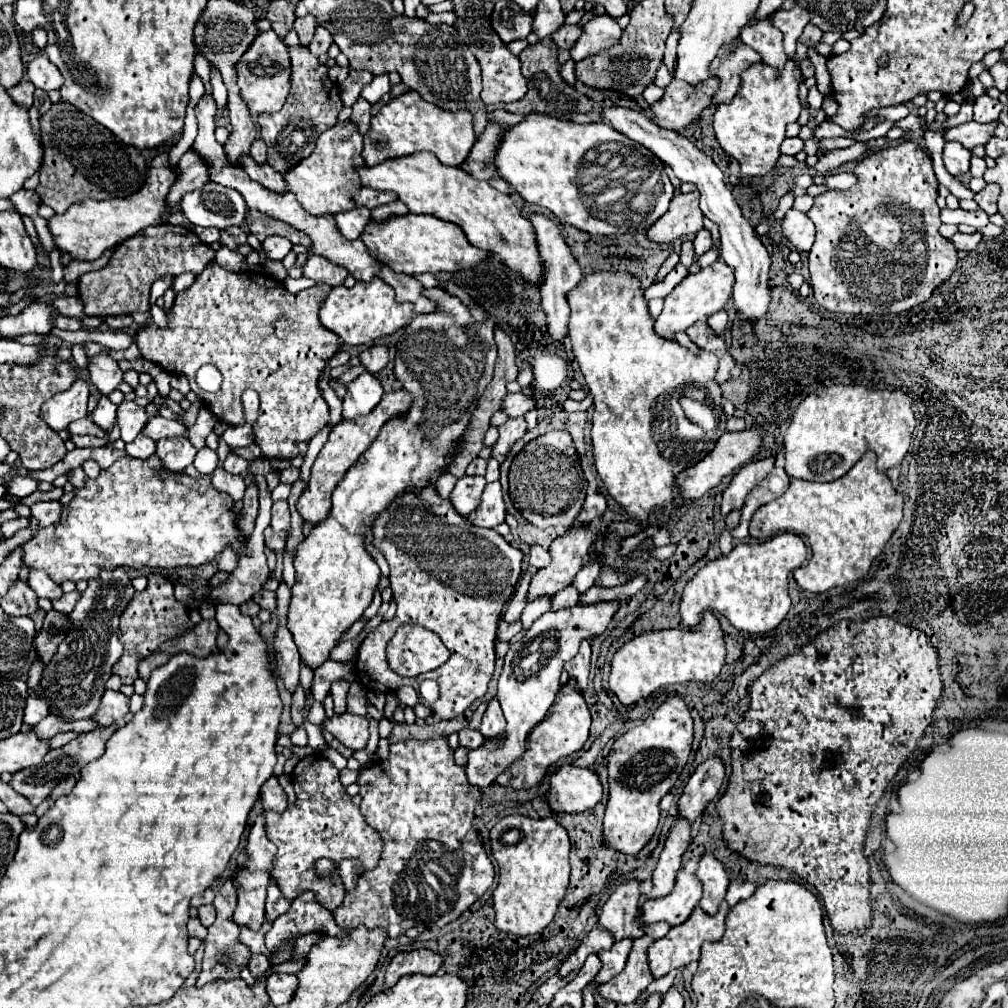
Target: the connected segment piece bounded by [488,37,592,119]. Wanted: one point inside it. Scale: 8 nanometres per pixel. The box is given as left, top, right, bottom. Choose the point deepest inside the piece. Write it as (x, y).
(547, 93)

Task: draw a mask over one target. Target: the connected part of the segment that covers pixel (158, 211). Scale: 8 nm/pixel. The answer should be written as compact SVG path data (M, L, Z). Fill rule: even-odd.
M160 153L158 157L152 159L152 165L148 169L148 177L144 187L124 199L108 199L108 201L92 201L92 199L82 199L82 203L74 203L64 211L62 215L56 213L52 219L48 219L48 229L54 239L54 247L60 253L68 253L72 259L82 259L82 261L94 261L98 259L106 249L118 245L120 241L134 237L138 231L150 227L150 225L160 225L162 223L162 213L172 211L166 205L166 195L170 185L176 179L176 169L168 165L168 155Z

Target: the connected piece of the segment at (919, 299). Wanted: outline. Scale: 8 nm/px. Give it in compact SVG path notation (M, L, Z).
M906 141L902 145L872 153L864 161L856 163L854 173L858 175L858 183L852 189L848 189L848 191L826 191L826 193L816 197L814 207L808 211L808 217L816 225L816 241L814 241L814 245L810 249L810 255L808 255L810 285L812 285L812 291L814 291L814 297L820 305L844 305L844 311L868 311L870 315L890 315L890 313L898 315L898 313L904 313L904 311L924 303L926 299L930 299L932 291L952 275L952 271L956 267L956 261L958 261L958 253L956 253L954 245L938 233L942 221L940 221L940 207L936 205L938 179L932 171L932 159L920 145L916 145L914 141Z

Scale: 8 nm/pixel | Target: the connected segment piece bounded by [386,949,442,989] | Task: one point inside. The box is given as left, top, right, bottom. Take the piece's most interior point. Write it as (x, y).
(427, 962)

